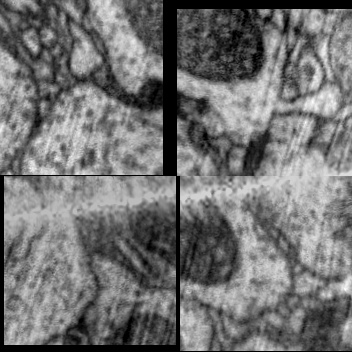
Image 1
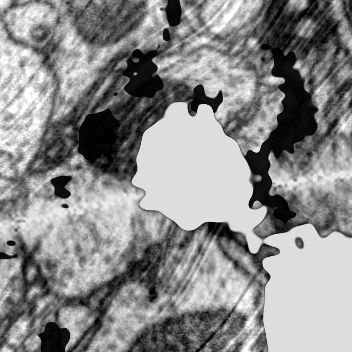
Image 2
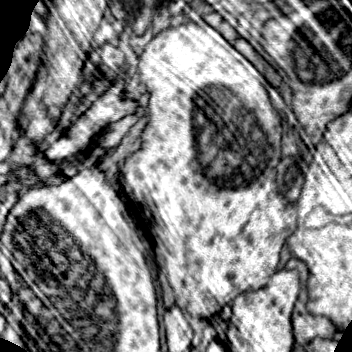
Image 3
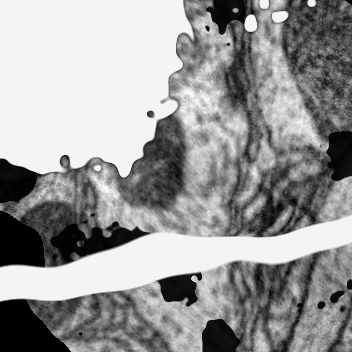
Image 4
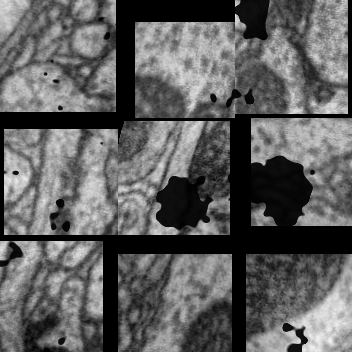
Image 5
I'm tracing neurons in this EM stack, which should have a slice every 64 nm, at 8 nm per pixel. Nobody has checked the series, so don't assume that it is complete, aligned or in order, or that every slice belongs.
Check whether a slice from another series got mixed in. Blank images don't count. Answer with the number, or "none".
none

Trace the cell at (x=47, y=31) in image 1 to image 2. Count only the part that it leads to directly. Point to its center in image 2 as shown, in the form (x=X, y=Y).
(x=34, y=341)

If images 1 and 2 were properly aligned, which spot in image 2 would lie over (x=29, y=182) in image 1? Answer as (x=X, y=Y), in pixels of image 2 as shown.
(x=15, y=196)

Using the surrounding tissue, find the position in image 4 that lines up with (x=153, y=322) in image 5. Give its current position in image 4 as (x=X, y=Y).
(x=225, y=208)

